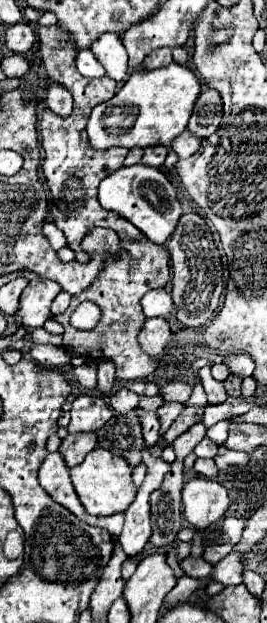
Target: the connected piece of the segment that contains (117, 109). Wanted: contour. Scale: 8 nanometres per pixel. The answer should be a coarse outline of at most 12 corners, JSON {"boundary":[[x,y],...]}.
{"boundary":[[184,65],[138,69],[92,109],[90,147],[168,149],[200,83]]}

